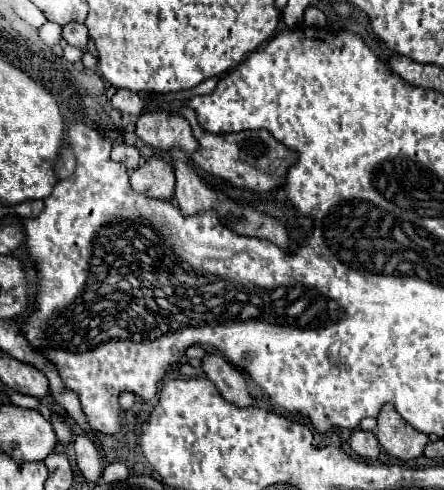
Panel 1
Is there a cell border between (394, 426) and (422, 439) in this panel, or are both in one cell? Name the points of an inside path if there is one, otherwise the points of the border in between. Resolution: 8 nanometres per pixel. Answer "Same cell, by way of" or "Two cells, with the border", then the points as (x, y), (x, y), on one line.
Same cell, by way of (408, 437)

